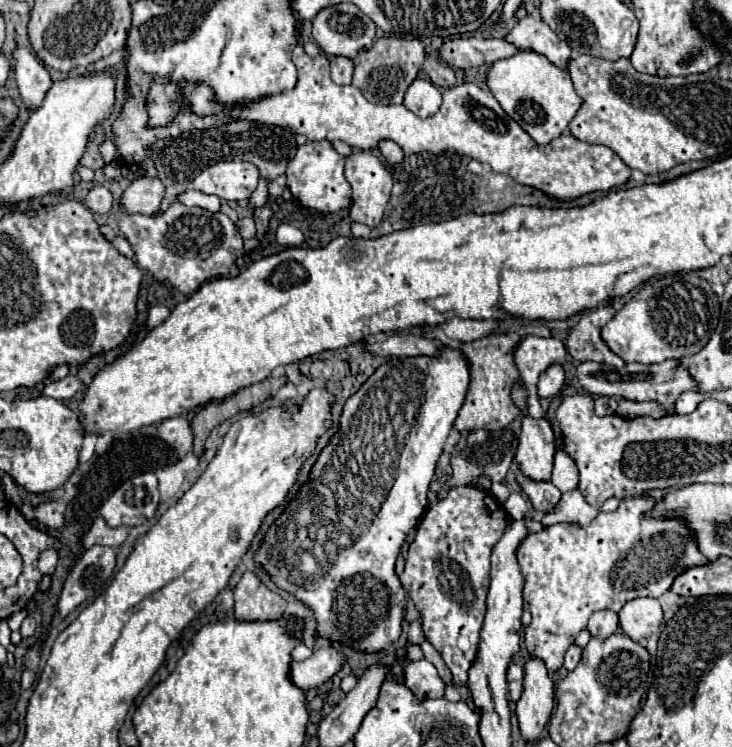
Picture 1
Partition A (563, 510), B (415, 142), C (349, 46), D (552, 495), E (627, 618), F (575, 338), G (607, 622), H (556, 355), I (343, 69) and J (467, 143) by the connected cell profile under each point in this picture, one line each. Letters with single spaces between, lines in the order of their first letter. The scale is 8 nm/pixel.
A
B J
C
D
E
F
G
H
I

